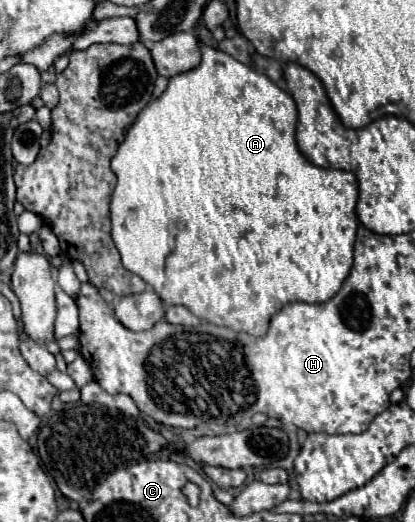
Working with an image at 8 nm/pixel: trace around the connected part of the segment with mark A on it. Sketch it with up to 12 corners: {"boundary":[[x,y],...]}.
{"boundary":[[201,45],[111,167],[165,305],[263,337],[353,265],[357,179]]}

